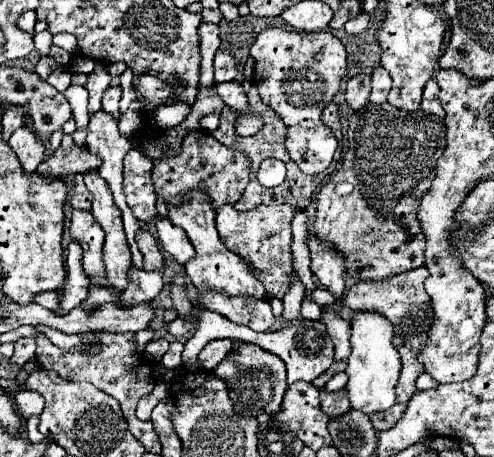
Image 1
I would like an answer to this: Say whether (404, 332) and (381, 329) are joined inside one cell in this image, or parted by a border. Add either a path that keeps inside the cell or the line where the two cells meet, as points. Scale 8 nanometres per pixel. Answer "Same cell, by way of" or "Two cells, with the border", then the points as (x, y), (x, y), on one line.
Two cells, with the border (354, 312), (376, 311), (381, 313), (381, 315), (385, 315), (394, 327), (393, 343), (399, 352), (402, 369), (395, 389), (395, 404), (386, 410)

